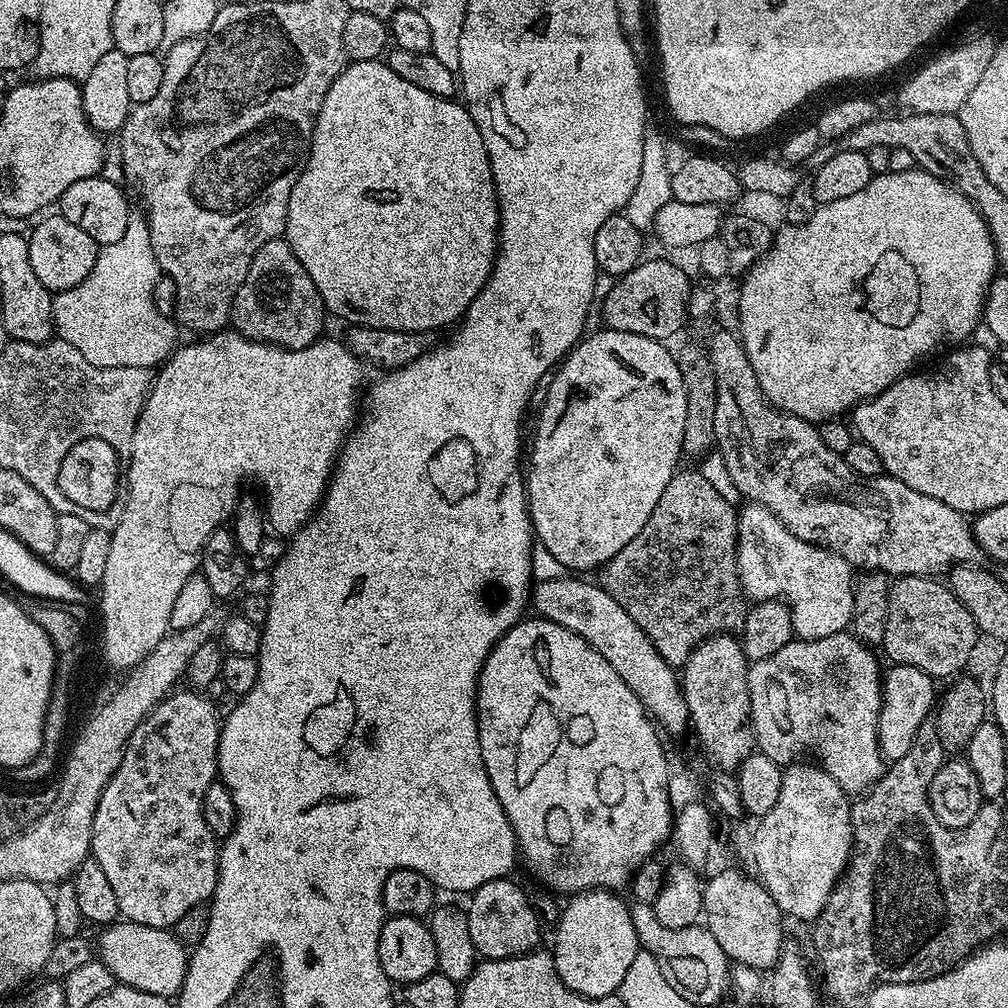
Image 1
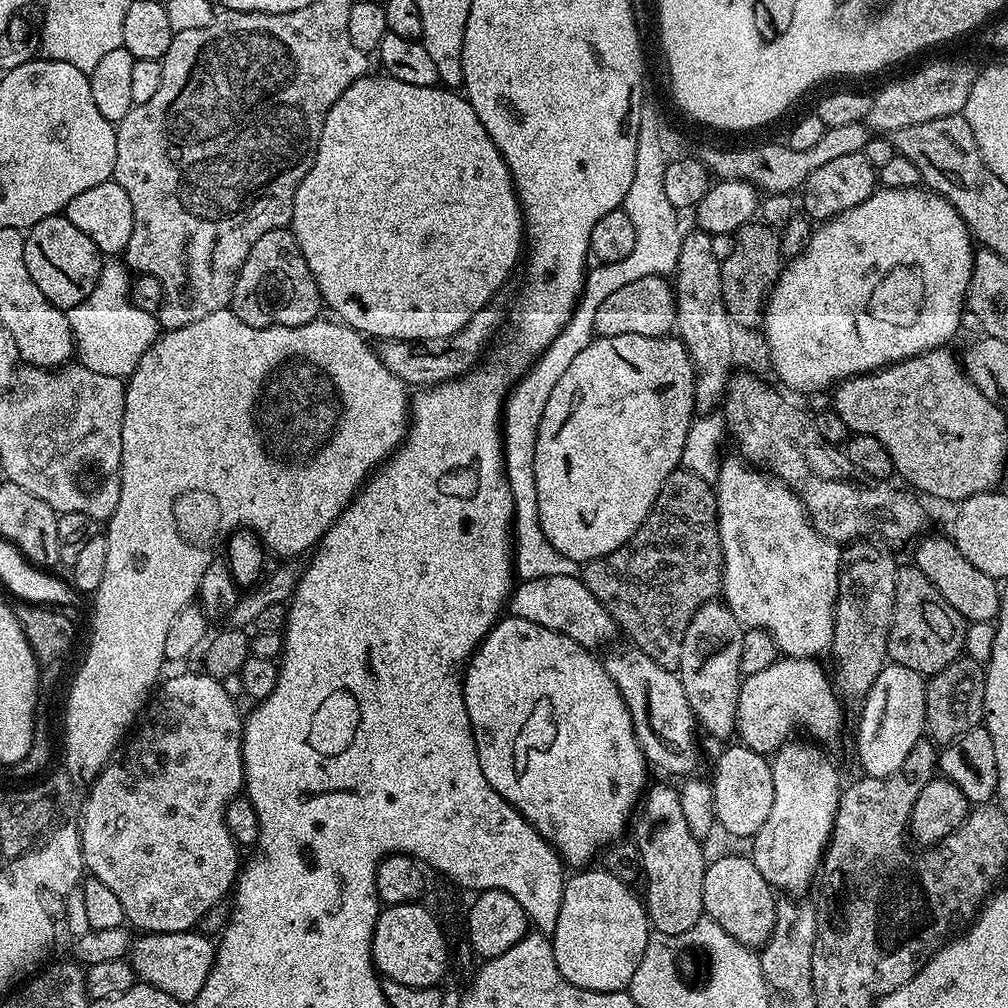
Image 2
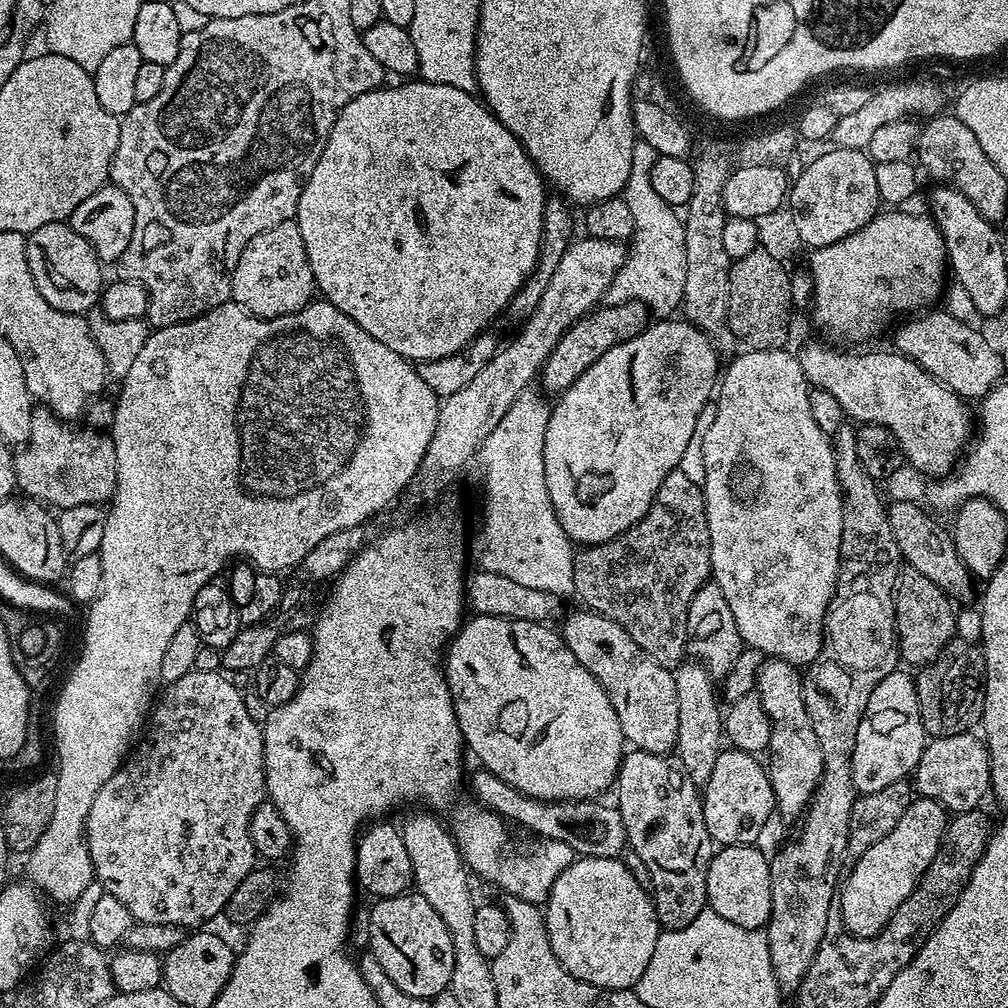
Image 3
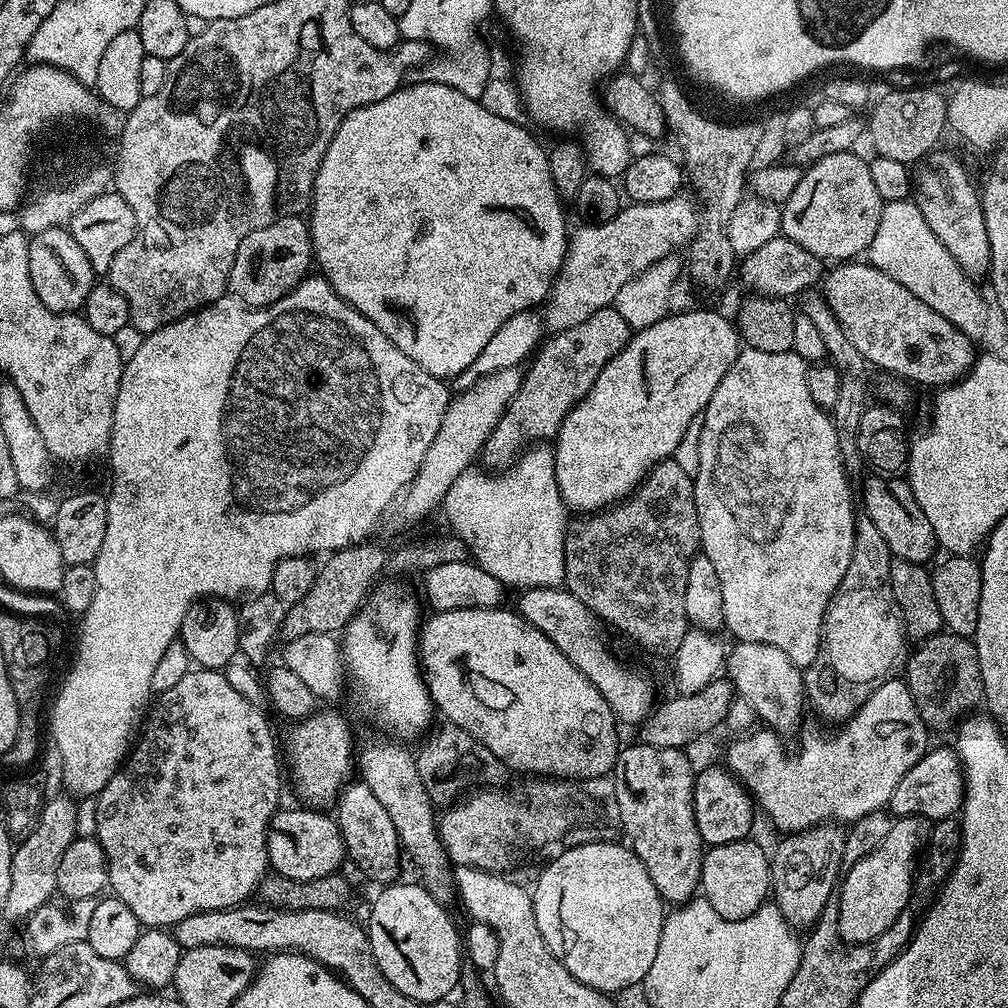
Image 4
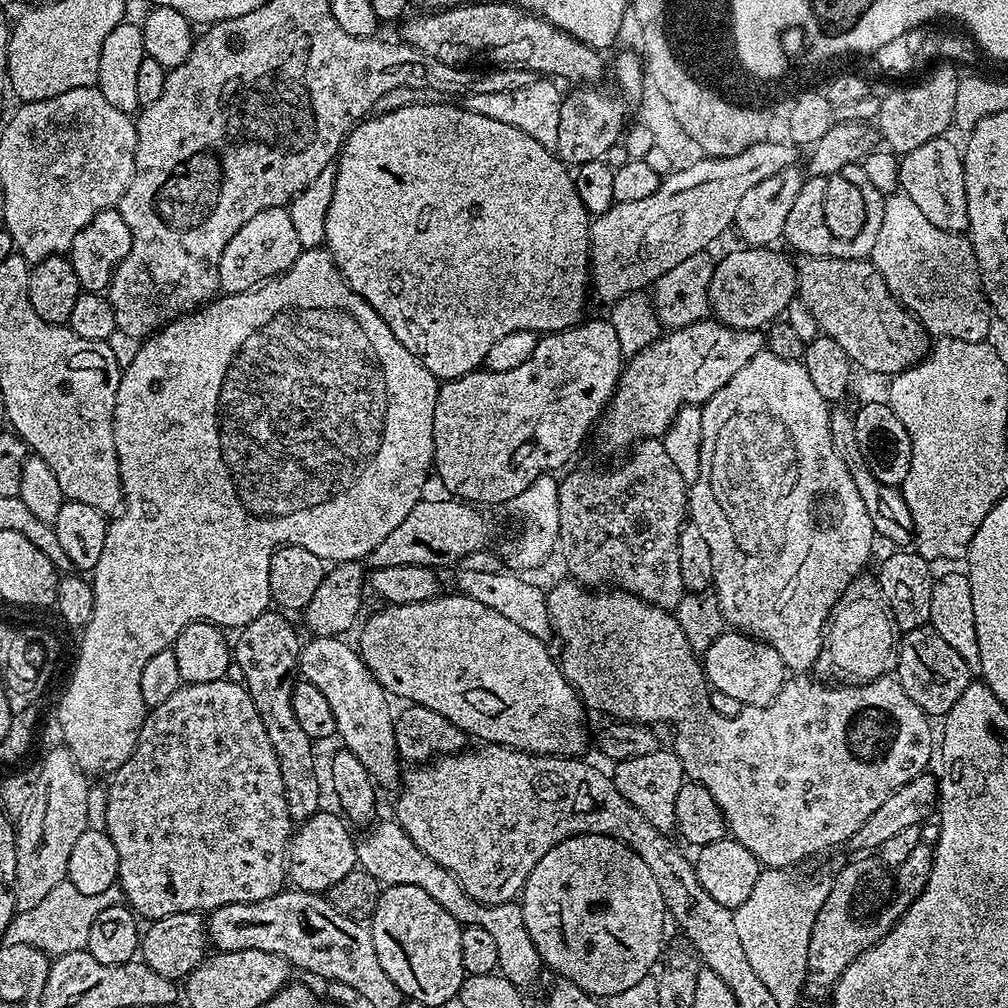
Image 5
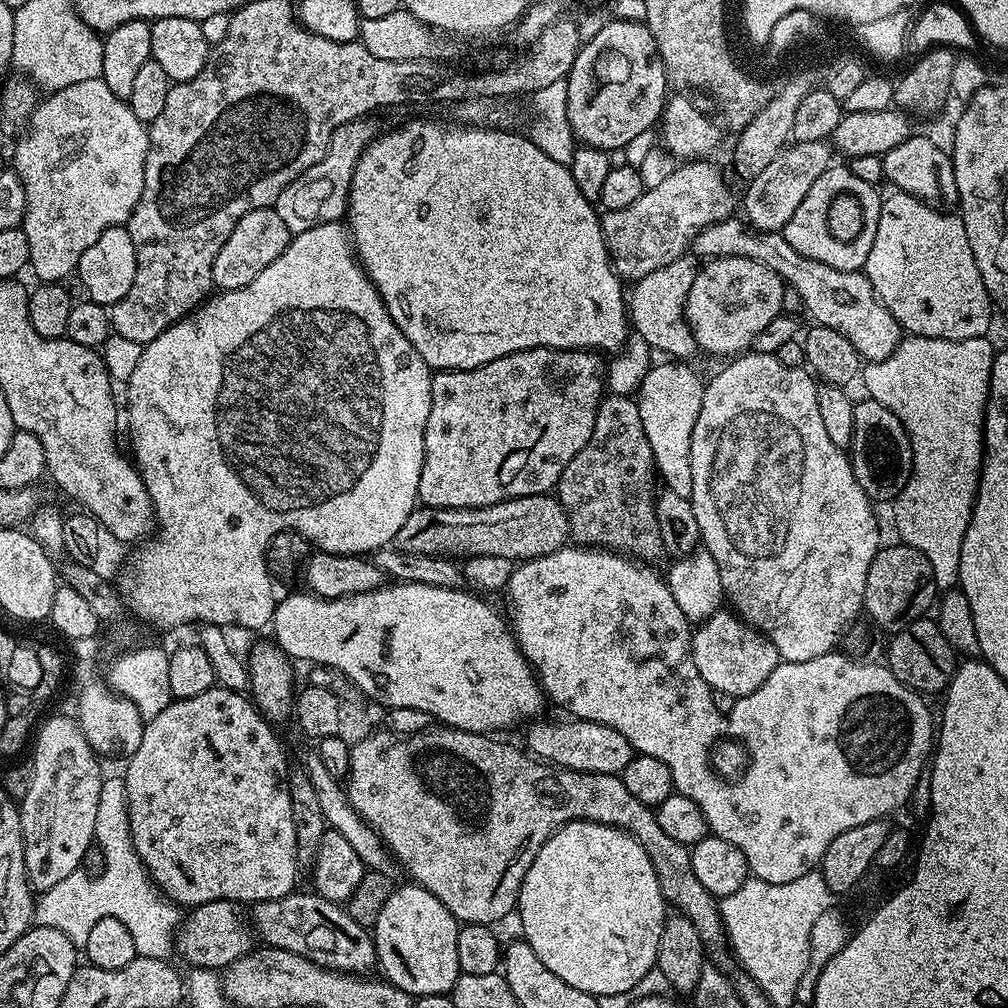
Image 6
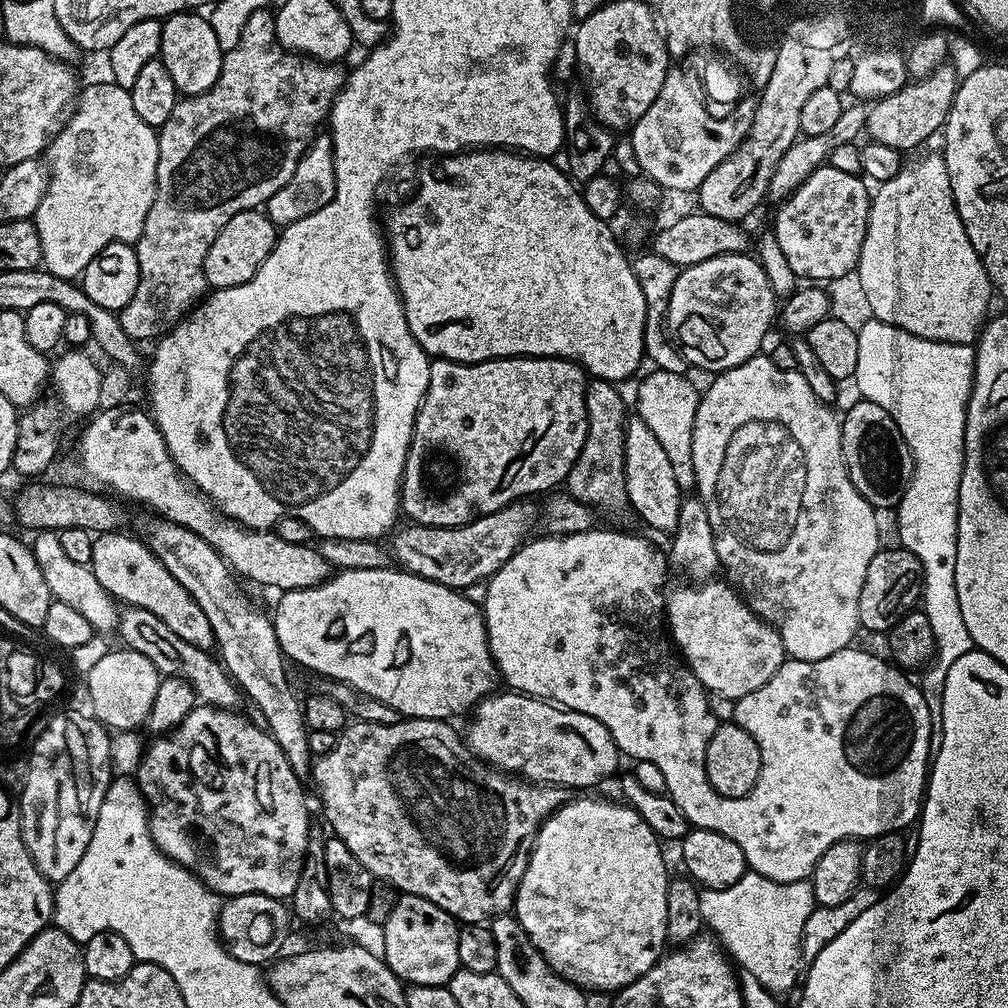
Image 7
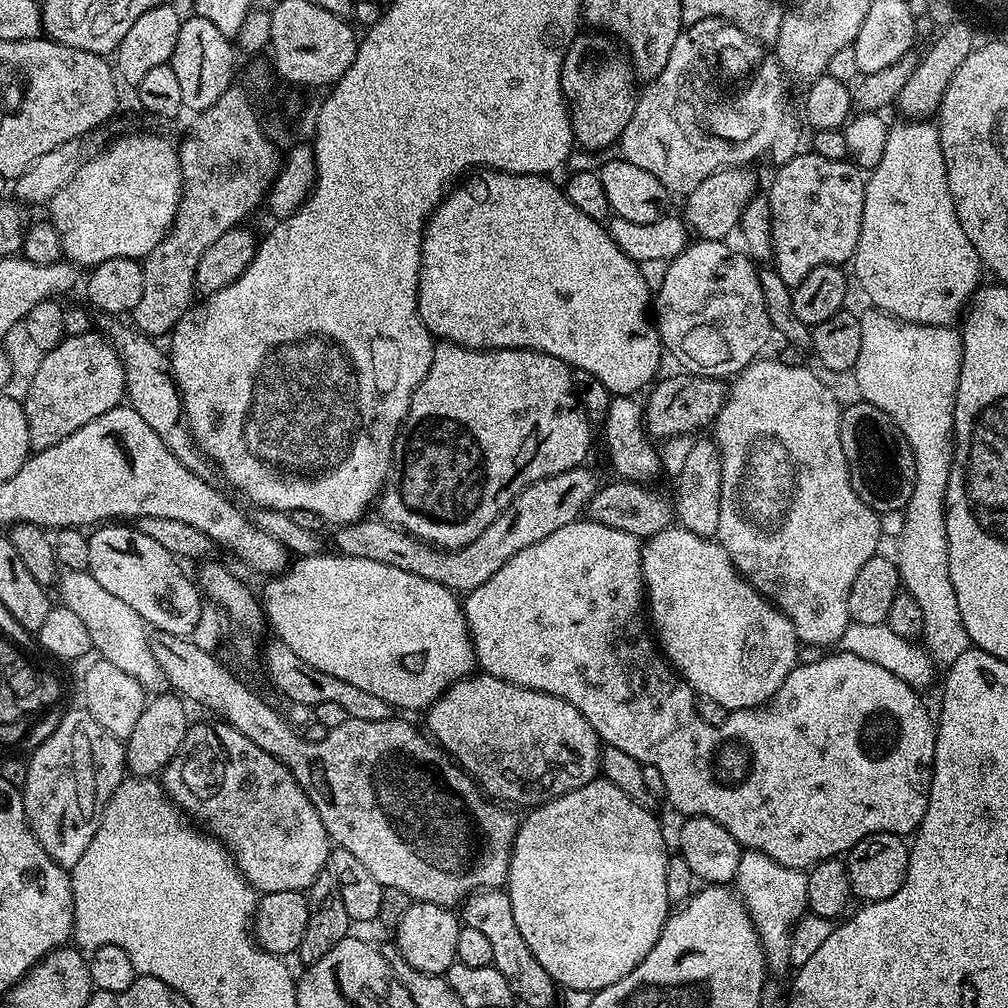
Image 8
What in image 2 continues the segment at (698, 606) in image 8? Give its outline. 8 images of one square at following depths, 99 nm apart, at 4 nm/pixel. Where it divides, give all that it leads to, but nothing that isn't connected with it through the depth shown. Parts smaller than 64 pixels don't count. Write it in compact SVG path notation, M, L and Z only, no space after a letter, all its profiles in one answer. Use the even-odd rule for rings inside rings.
M783 744L771 757L774 774L774 810L770 810L770 818L766 818L762 830L758 830L751 841L753 844L750 855L754 866L758 866L758 874L762 874L762 878L766 878L766 882L771 884L773 889L784 894L804 894L812 875L821 871L824 851L828 849L828 841L832 838L834 818L842 795L840 776L836 773L831 758L826 753L811 748L816 746L808 744Z

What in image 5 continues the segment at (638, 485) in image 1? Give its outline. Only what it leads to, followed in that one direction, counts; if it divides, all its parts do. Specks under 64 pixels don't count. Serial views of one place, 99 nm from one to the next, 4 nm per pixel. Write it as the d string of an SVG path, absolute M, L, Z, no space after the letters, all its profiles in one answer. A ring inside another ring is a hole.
M715 318L665 331L623 365L620 381L598 420L601 438L612 448L627 449L645 438L663 437L681 410L688 404L703 405L765 348L763 331L731 328Z

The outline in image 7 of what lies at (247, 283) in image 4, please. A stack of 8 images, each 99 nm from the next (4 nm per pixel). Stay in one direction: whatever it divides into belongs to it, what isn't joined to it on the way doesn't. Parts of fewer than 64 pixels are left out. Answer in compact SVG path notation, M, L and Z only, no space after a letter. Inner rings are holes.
M251 208L245 212L234 214L222 230L218 230L218 238L206 250L206 262L204 263L204 277L208 288L229 288L230 286L242 286L242 282L250 282L254 274L258 274L258 266L270 258L270 254L276 248L278 227L269 218L264 210Z

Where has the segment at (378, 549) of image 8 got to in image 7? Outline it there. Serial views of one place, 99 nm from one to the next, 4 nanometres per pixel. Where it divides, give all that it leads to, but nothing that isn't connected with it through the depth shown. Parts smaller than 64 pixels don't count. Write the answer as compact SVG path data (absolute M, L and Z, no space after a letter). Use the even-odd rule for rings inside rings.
M521 498L494 514L479 516L457 528L427 528L424 524L413 523L409 523L408 528L397 527L390 536L391 559L405 572L413 572L447 588L468 590L471 584L493 576L533 535L532 525L533 528L537 525L538 508L532 503L531 499Z

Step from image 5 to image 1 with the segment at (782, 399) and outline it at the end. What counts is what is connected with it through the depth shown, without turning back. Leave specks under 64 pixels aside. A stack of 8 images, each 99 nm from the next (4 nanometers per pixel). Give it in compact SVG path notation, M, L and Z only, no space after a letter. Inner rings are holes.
M745 503L739 509L736 525L738 526L736 561L740 571L740 584L744 587L744 595L749 601L777 598L784 601L792 615L795 635L802 640L817 640L830 634L838 634L851 625L854 606L852 593L854 569L851 564L847 564L841 556L828 548L819 548L817 544L811 544L790 534L784 523L769 508L761 504Z

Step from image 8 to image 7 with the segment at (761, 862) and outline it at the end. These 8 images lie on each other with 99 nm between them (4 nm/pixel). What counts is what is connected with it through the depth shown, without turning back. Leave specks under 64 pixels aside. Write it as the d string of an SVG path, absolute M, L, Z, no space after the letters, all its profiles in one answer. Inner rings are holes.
M749 870L742 878L738 878L738 882L734 882L734 886L703 889L700 894L700 905L705 925L709 929L712 927L711 935L719 941L725 953L741 969L754 974L768 992L780 994L797 987L802 976L800 943L804 940L804 927L807 926L812 911L817 911L818 908L814 890L808 880L774 882L770 878L762 878L762 874Z

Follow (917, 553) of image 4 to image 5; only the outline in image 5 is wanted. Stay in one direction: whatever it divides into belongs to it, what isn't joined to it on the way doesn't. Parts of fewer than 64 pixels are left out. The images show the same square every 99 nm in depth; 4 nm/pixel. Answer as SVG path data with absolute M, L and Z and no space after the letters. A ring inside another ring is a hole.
M836 406L829 411L830 442L834 442L834 450L838 450L838 458L846 462L846 470L854 478L854 486L858 486L858 494L862 494L862 502L870 514L870 522L876 527L877 537L886 539L892 546L908 546L913 543L914 529L910 510L904 501L903 491L895 484L883 484L874 478L870 466L866 466L866 458L862 458L862 450L858 450L858 430L854 430L855 415L851 411Z

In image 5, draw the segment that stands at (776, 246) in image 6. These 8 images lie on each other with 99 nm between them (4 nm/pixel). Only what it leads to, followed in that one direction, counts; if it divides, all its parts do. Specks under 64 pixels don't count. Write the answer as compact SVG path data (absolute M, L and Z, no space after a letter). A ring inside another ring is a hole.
M804 256L795 261L796 265L796 286L798 289L798 299L806 305L808 312L816 319L816 327L821 333L830 338L834 338L834 342L838 342L838 346L842 346L842 350L846 350L846 354L852 360L853 365L857 369L865 368L868 372L877 372L883 378L891 378L898 375L899 372L905 372L907 368L913 368L918 361L923 360L930 351L930 336L925 332L921 324L916 321L916 317L912 315L908 309L904 308L892 297L892 291L886 286L884 276L872 264L871 259L866 260L843 260L842 258L830 258L829 256Z

